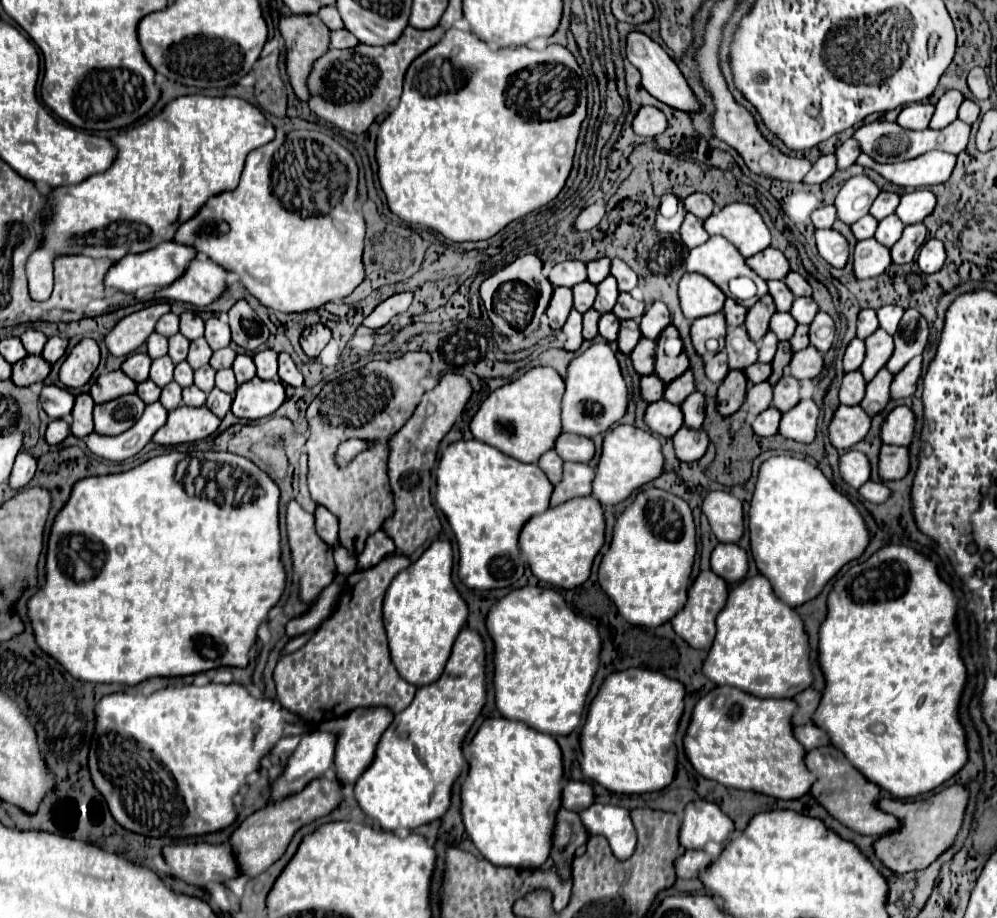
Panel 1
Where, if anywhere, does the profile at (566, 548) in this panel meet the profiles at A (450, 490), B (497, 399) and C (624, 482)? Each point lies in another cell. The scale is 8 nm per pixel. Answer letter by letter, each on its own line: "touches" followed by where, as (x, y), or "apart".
A: touches (520, 533)
B: apart
C: touches (597, 499)

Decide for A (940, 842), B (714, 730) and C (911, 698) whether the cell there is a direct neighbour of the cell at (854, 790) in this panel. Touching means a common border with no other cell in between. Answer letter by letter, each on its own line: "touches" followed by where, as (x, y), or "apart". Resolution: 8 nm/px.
A: touches (889, 813)
B: touches (811, 772)
C: touches (855, 766)

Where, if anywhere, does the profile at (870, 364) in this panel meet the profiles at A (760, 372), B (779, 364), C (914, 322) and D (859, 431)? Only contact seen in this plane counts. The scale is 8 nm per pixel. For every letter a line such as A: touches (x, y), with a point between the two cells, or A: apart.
A: apart
B: apart
C: touches (893, 350)
D: apart

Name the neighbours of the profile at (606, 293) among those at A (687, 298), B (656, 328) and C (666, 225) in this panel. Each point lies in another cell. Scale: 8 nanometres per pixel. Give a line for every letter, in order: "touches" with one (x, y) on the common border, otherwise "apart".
A: apart
B: apart
C: apart

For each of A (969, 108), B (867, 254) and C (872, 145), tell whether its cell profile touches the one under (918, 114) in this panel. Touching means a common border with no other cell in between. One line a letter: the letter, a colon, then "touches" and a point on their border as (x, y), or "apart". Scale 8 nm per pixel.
A: apart
B: apart
C: touches (909, 128)

